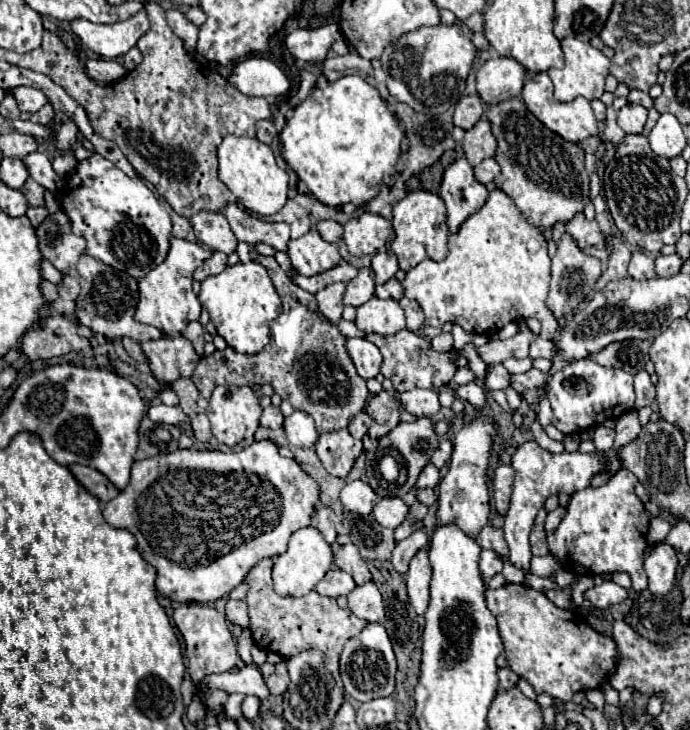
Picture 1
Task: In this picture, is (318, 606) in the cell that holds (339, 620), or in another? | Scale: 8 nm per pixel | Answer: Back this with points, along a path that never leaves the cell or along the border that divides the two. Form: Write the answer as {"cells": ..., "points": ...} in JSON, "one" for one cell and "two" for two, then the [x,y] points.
{"cells":"one","points":[[328,616]]}

